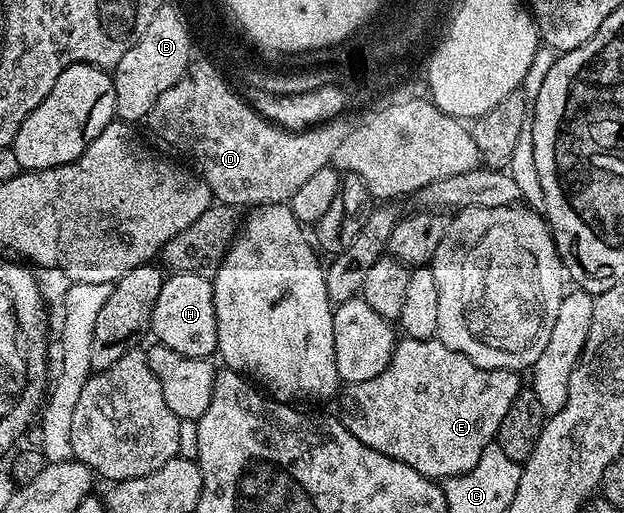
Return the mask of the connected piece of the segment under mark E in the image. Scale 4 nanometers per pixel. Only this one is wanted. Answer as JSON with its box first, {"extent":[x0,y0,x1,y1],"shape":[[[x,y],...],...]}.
{"extent":[337,338,521,482],"shape":[[[403,338],[396,343],[389,366],[385,366],[385,370],[381,370],[381,374],[377,374],[377,378],[369,378],[366,382],[348,384],[342,389],[341,395],[338,397],[340,400],[337,418],[345,426],[345,430],[349,430],[349,434],[353,434],[353,438],[357,438],[357,442],[369,446],[369,450],[377,450],[377,454],[385,454],[397,462],[405,462],[405,466],[413,466],[413,470],[417,470],[417,474],[430,476],[436,482],[443,482],[449,476],[460,476],[473,470],[473,466],[477,466],[477,462],[481,460],[481,454],[484,450],[489,445],[496,443],[501,422],[505,418],[505,414],[509,414],[509,406],[513,406],[513,398],[517,398],[517,394],[521,391],[519,376],[518,371],[510,368],[482,368],[477,366],[473,362],[469,362],[469,358],[465,358],[465,354],[457,354],[457,350],[449,350],[449,346],[445,346],[438,338],[434,340]]]}

